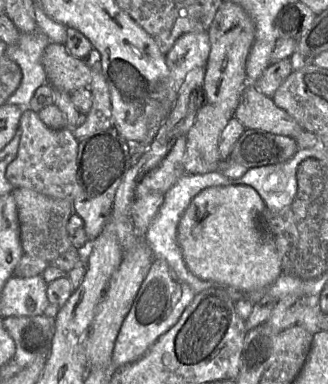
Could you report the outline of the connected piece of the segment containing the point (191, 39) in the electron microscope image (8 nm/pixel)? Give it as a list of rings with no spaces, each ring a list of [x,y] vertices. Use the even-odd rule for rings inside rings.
[[[207,31],[190,32],[180,36],[165,55],[169,76],[166,79],[166,97],[172,106],[186,75],[194,68],[206,65],[210,53]]]

